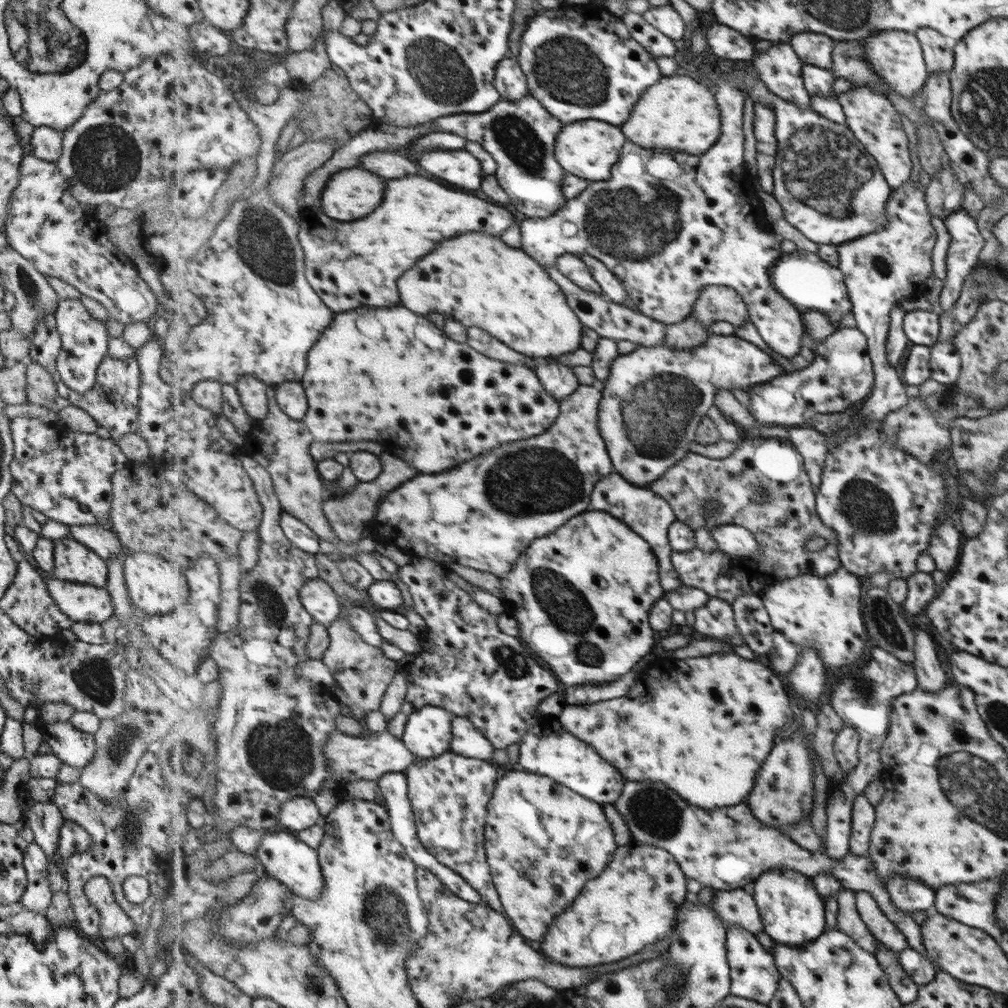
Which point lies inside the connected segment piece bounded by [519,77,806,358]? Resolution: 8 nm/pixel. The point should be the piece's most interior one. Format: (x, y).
(668, 228)

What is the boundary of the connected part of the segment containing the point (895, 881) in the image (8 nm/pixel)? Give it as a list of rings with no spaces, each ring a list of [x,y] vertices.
[[[893,874],[885,887],[891,902],[904,913],[909,914],[913,910],[929,912],[935,906],[935,891],[915,879]]]

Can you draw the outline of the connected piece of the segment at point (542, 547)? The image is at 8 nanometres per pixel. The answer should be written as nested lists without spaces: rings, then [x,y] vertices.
[[[589,510],[571,518],[564,527],[553,532],[553,536],[545,536],[534,540],[529,545],[528,550],[521,555],[516,567],[505,578],[500,579],[500,584],[507,606],[506,611],[516,619],[517,626],[520,629],[519,638],[565,684],[575,686],[575,684],[585,684],[585,682],[611,683],[616,681],[623,674],[631,672],[641,662],[641,658],[649,655],[652,652],[651,648],[655,646],[655,629],[652,627],[650,615],[654,604],[666,596],[660,581],[660,565],[657,562],[656,553],[653,552],[652,545],[648,541],[645,541],[637,532],[634,532],[623,520],[609,512]]]

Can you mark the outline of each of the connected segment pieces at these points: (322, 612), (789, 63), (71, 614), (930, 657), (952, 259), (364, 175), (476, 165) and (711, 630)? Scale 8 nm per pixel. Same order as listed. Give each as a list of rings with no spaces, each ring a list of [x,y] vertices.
[[[321,578],[309,579],[300,590],[300,597],[317,623],[329,628],[336,622],[342,611],[342,600],[333,588]]]
[[[790,43],[771,44],[767,51],[756,52],[752,63],[760,72],[760,80],[777,96],[801,108],[812,108],[812,95],[803,80],[804,63]]]
[[[48,578],[45,584],[54,605],[71,620],[100,624],[113,613],[105,586],[94,587],[53,578]]]
[[[917,625],[913,627],[914,659],[911,662],[918,685],[927,692],[937,692],[950,682],[941,669],[941,664],[935,656],[931,638],[920,630]]]
[[[961,208],[947,215],[943,222],[951,238],[945,257],[946,277],[939,294],[939,306],[945,311],[955,305],[964,278],[979,261],[978,252],[984,240],[975,220]]]
[[[354,167],[332,175],[322,193],[322,212],[331,219],[351,222],[373,214],[385,198],[385,182],[374,172]]]
[[[433,150],[423,154],[421,166],[439,176],[441,180],[447,180],[449,184],[455,184],[459,188],[467,190],[479,190],[483,182],[483,170],[481,162],[467,150]]]
[[[710,597],[709,602],[694,611],[697,632],[707,637],[723,640],[739,635],[739,627],[736,625],[734,608],[726,600]]]

